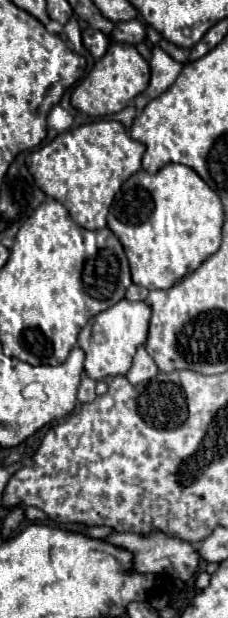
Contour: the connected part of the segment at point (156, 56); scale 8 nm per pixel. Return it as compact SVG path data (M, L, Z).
M159 47L153 49L149 65L151 65L151 81L149 81L149 87L141 95L135 97L137 111L141 111L153 97L159 97L165 89L169 89L169 85L173 85L173 81L177 79L177 75L183 69L181 63L177 63L175 59L171 59Z

